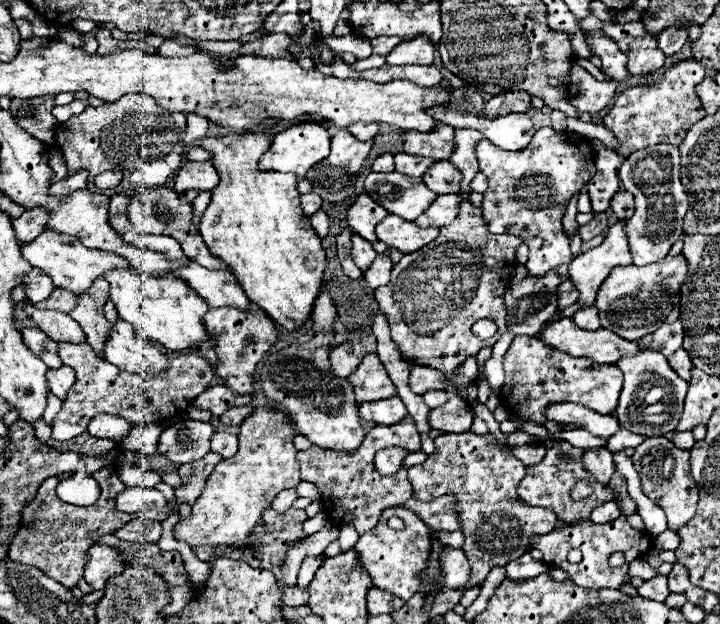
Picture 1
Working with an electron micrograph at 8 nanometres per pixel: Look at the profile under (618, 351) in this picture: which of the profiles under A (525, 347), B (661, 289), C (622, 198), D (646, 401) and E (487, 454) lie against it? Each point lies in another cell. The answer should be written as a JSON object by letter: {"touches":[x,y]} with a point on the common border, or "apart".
{"A":{"touches":[574,355]},"B":{"touches":[618,334]},"C":"apart","D":{"touches":[627,355]},"E":"apart"}

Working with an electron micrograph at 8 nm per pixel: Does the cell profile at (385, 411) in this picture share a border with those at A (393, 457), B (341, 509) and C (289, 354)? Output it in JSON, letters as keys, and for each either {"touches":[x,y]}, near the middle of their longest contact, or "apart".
{"A":"apart","B":{"touches":[391,423]},"C":{"touches":[357,411]}}

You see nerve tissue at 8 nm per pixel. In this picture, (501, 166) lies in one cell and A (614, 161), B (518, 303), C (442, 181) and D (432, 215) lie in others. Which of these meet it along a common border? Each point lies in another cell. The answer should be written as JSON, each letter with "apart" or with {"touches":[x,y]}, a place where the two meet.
{"A":{"touches":[594,164]},"B":{"touches":[548,270]},"C":"apart","D":"apart"}

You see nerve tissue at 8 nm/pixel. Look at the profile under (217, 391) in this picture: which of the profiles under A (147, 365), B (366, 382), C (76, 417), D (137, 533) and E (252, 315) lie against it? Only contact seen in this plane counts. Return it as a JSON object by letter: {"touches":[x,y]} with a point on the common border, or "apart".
{"A":"apart","B":"apart","C":{"touches":[200,394]},"D":"apart","E":{"touches":[234,391]}}

